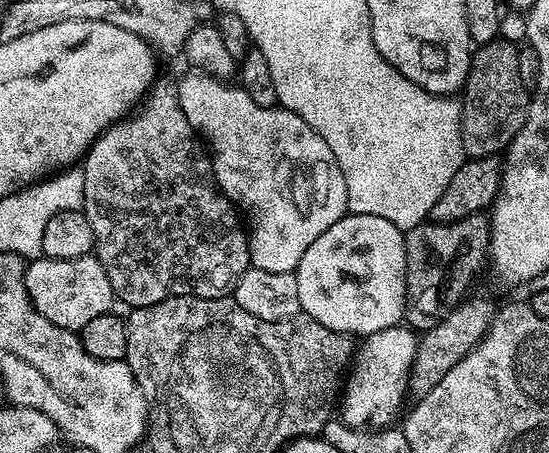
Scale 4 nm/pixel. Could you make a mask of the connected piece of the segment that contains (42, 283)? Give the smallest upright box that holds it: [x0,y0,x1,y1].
[23,255,117,331]

